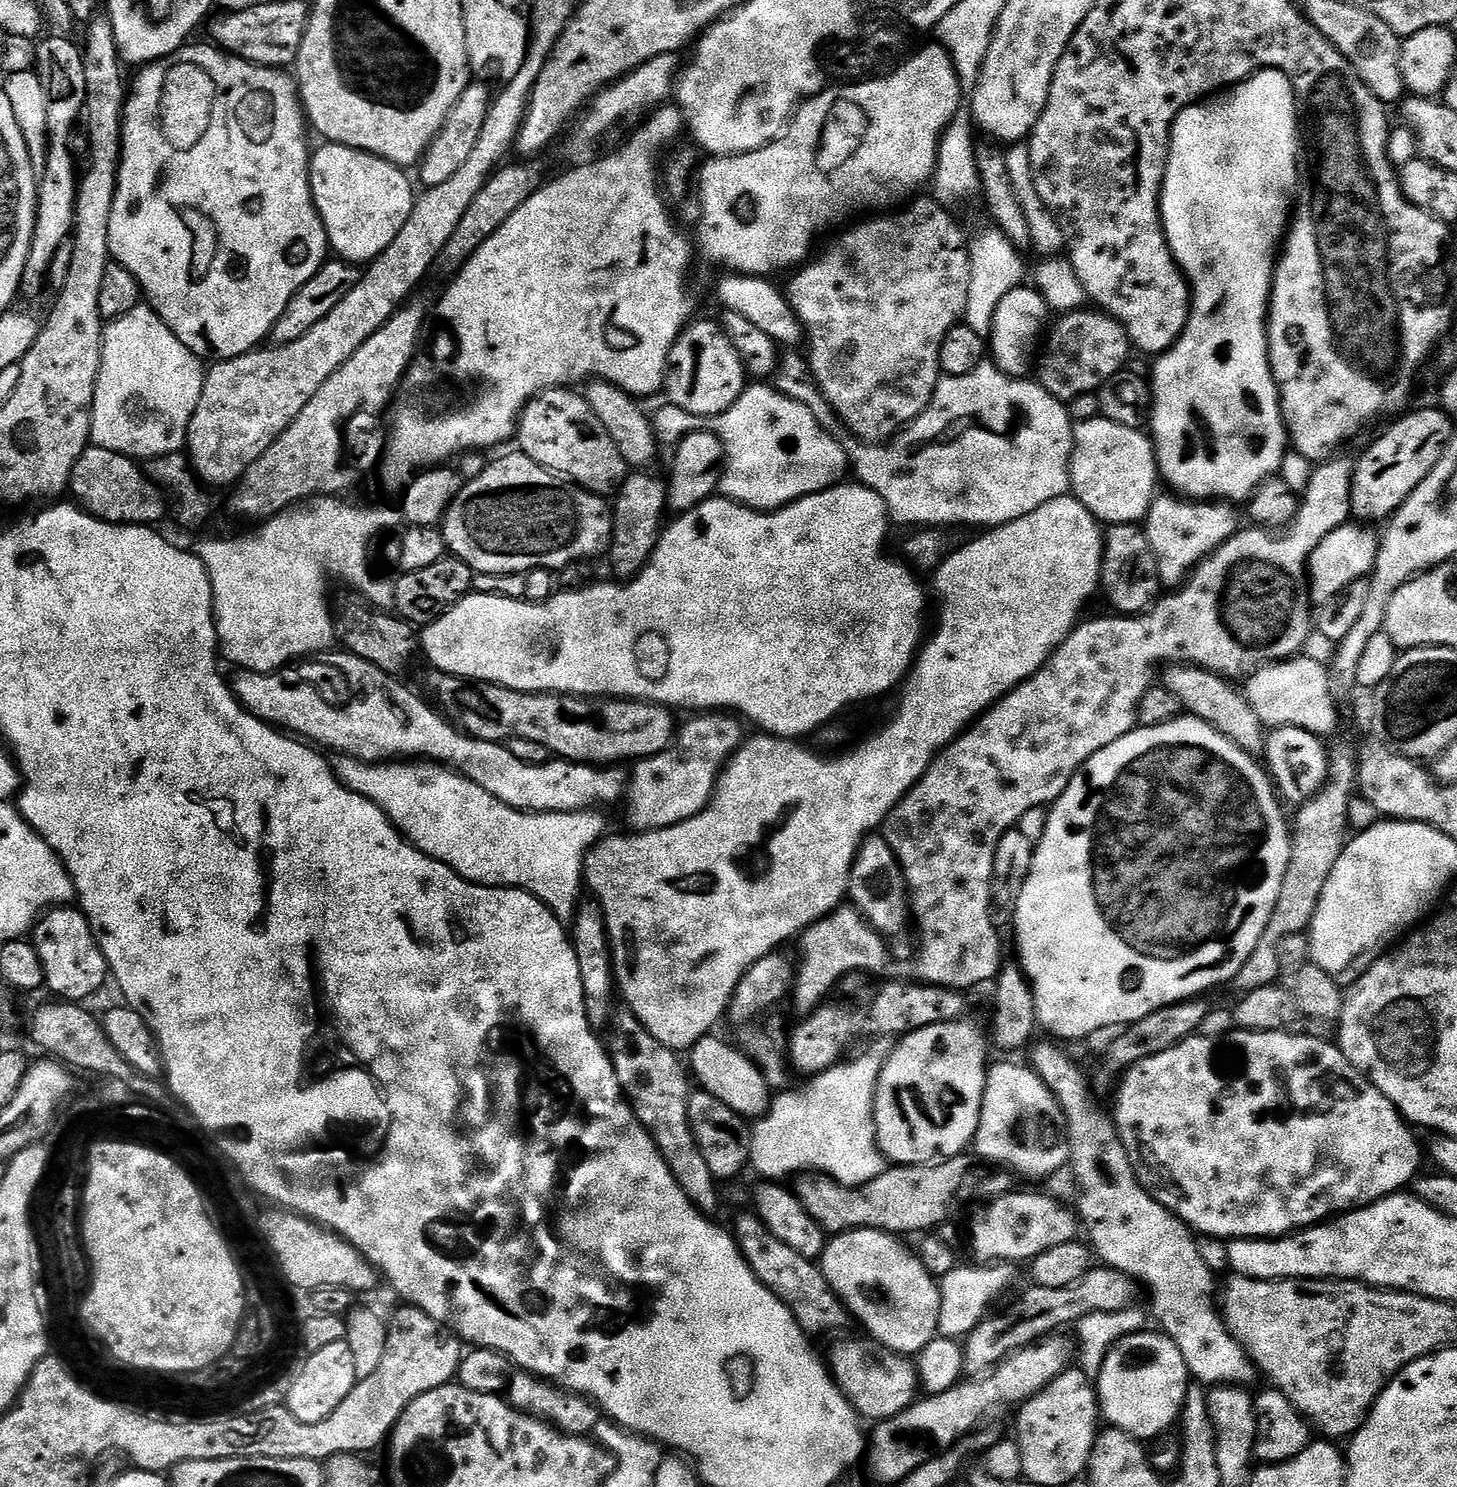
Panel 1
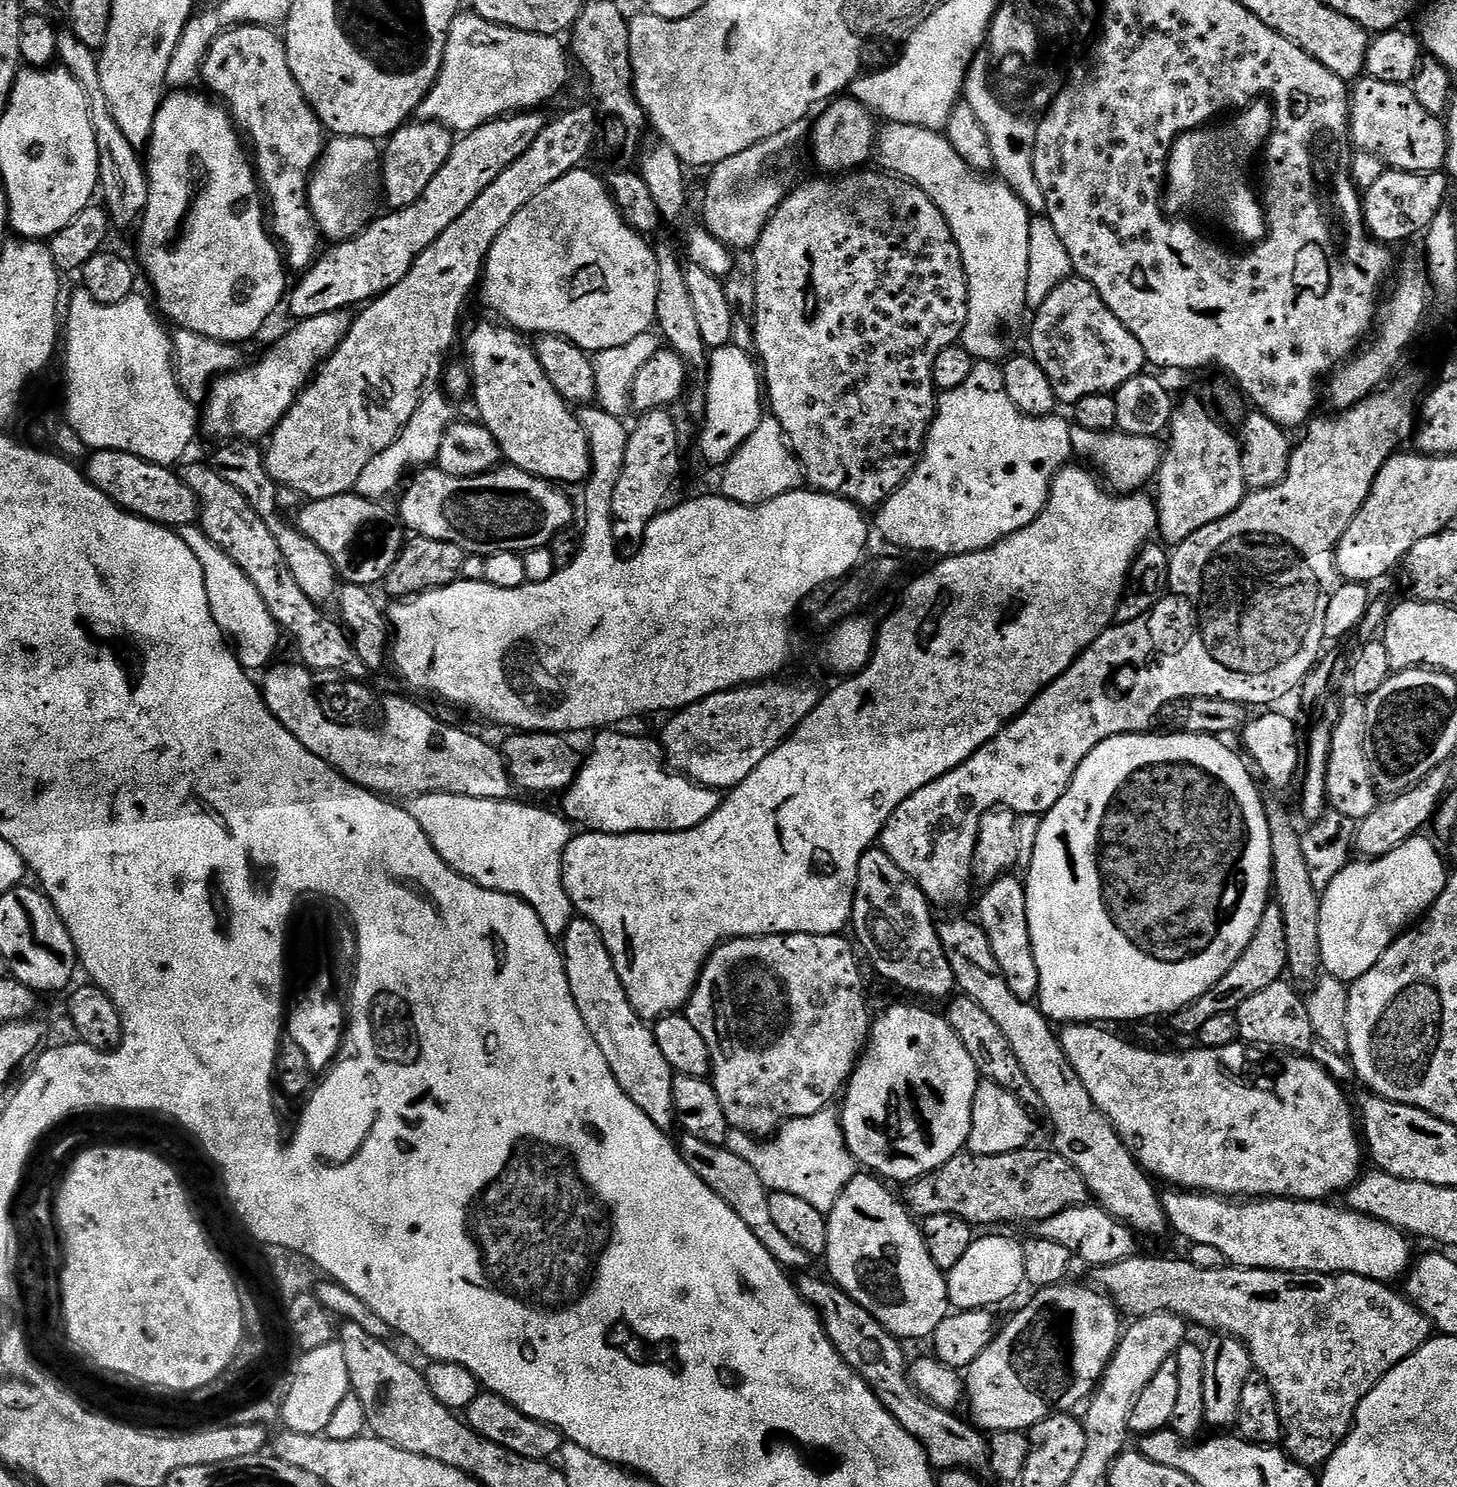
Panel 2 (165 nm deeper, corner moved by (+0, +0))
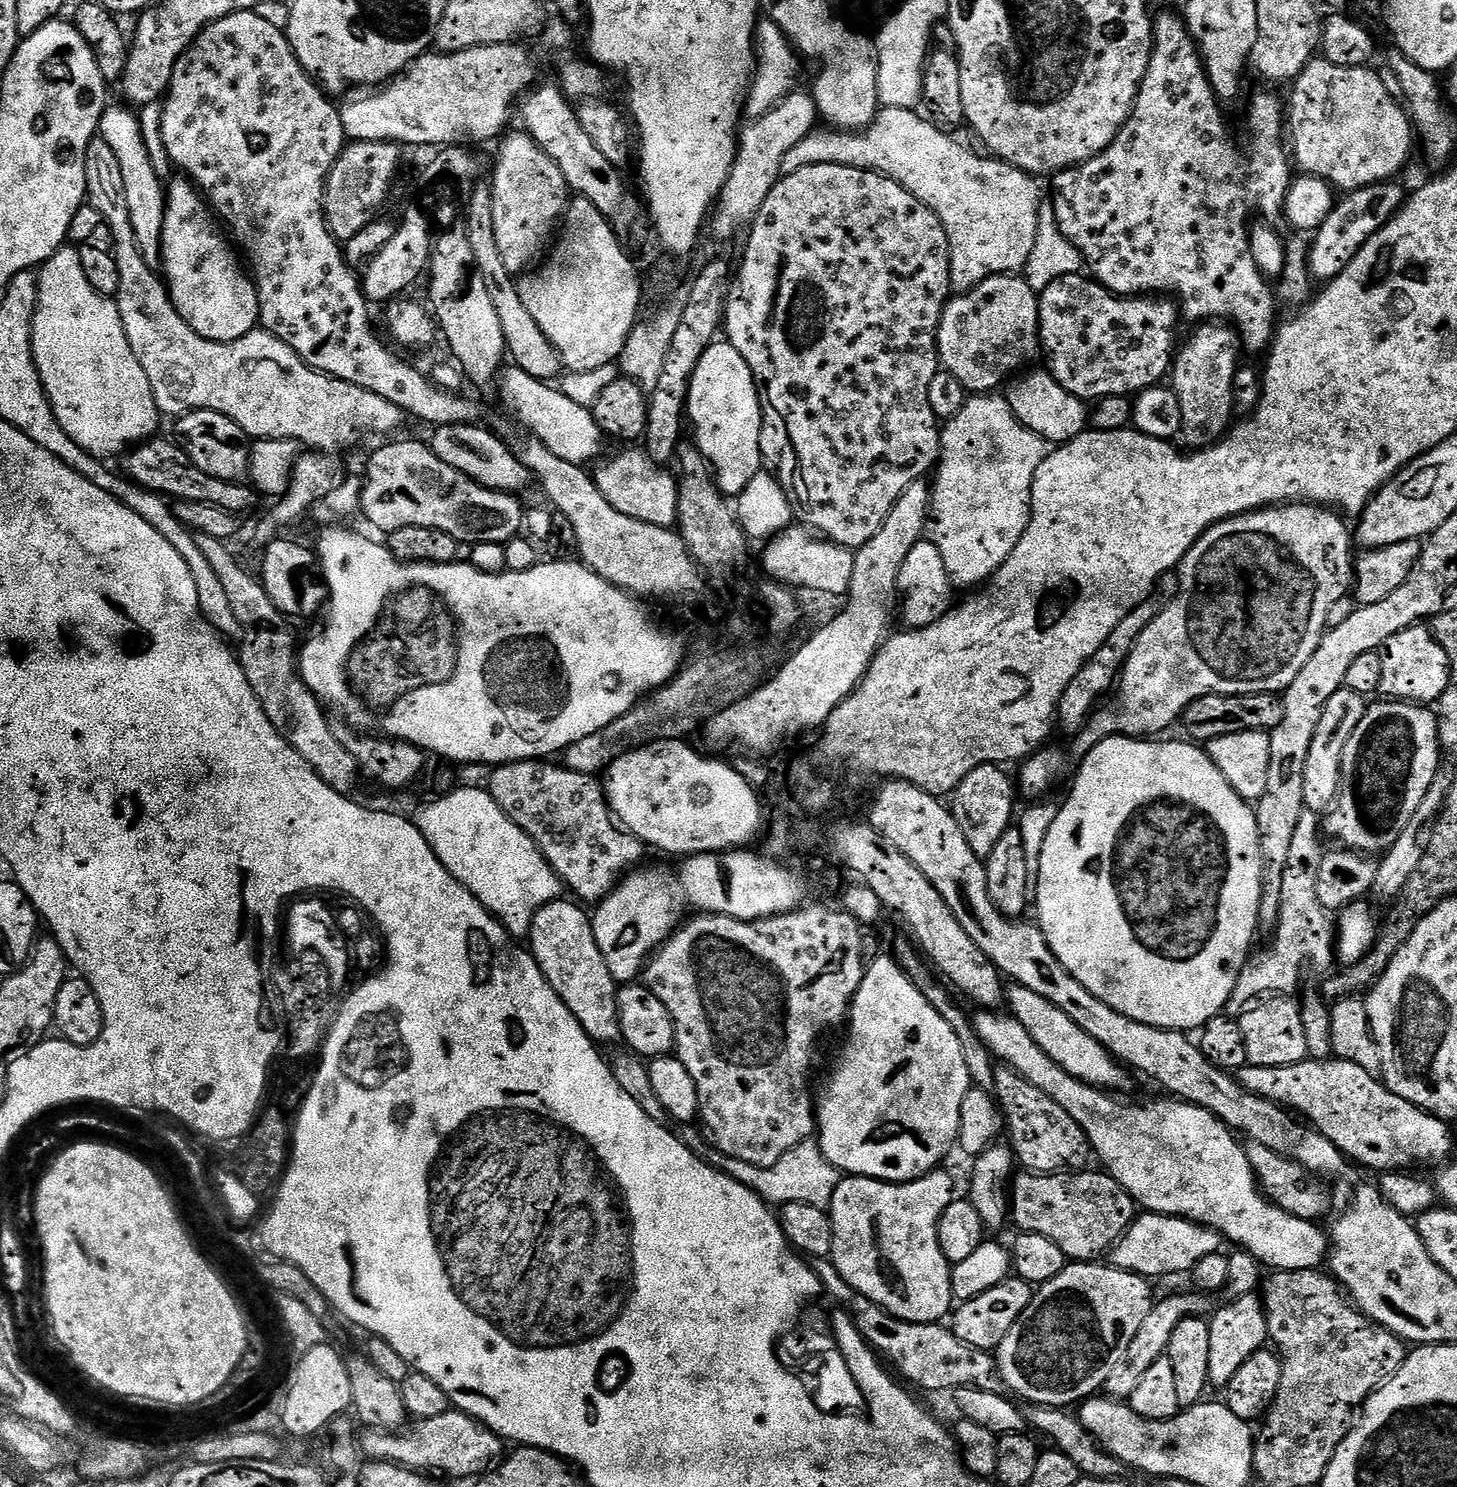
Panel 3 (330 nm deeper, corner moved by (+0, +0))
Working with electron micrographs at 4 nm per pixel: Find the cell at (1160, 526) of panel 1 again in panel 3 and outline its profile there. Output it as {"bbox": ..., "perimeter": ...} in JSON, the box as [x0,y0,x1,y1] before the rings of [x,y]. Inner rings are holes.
{"bbox":[1170,322,1242,450],"perimeter":[[[1200,322],[1188,336],[1188,341],[1179,345],[1178,351],[1172,361],[1170,369],[1170,387],[1172,393],[1178,398],[1178,406],[1182,406],[1182,426],[1179,439],[1184,440],[1183,447],[1188,450],[1209,448],[1233,427],[1232,412],[1232,387],[1234,386],[1234,374],[1241,363],[1242,345],[1239,336],[1227,323],[1224,322]]]}

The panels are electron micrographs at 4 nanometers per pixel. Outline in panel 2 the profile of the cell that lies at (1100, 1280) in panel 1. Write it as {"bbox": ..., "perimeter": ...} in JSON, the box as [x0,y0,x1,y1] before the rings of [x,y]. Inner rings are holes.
{"bbox":[1094,1254,1434,1470],"perimeter":[[[1137,1254],[1125,1260],[1119,1260],[1113,1264],[1097,1268],[1094,1275],[1096,1275],[1095,1287],[1103,1292],[1105,1296],[1109,1296],[1125,1317],[1139,1318],[1165,1312],[1166,1314],[1181,1316],[1189,1325],[1201,1324],[1204,1328],[1216,1328],[1212,1330],[1220,1334],[1233,1336],[1234,1339],[1243,1342],[1248,1348],[1253,1369],[1267,1382],[1276,1399],[1278,1414],[1282,1418],[1282,1426],[1284,1427],[1283,1451],[1287,1452],[1298,1463],[1304,1464],[1313,1470],[1327,1464],[1328,1459],[1338,1450],[1340,1443],[1347,1438],[1353,1424],[1356,1422],[1358,1406],[1364,1401],[1366,1394],[1370,1394],[1370,1390],[1374,1390],[1374,1386],[1378,1386],[1378,1382],[1382,1382],[1382,1378],[1386,1378],[1386,1374],[1390,1374],[1390,1370],[1394,1370],[1394,1366],[1398,1366],[1398,1362],[1410,1358],[1410,1354],[1417,1352],[1434,1335],[1434,1325],[1428,1319],[1428,1315],[1415,1308],[1408,1297],[1401,1294],[1397,1289],[1396,1293],[1392,1289],[1395,1287],[1378,1280],[1362,1278],[1358,1274],[1350,1274],[1349,1272],[1339,1274],[1331,1272],[1275,1272],[1265,1268],[1238,1268],[1235,1266],[1229,1266],[1222,1270],[1202,1270],[1199,1266],[1191,1264],[1186,1258],[1171,1260],[1168,1256]]]}

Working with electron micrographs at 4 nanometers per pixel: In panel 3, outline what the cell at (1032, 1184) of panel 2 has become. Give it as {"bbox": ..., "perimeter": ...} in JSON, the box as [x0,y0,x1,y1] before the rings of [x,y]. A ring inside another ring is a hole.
{"bbox":[1010,1170,1138,1262],"perimeter":[[[1069,1170],[1067,1172],[1029,1172],[1021,1171],[1019,1175],[1013,1179],[1010,1185],[1010,1220],[1014,1225],[1017,1224],[1017,1229],[1020,1232],[1029,1232],[1030,1234],[1042,1234],[1042,1238],[1050,1238],[1050,1242],[1055,1242],[1061,1249],[1065,1258],[1072,1262],[1096,1262],[1101,1258],[1107,1257],[1112,1251],[1112,1247],[1122,1238],[1122,1234],[1126,1234],[1126,1230],[1136,1219],[1138,1215],[1138,1205],[1133,1200],[1132,1195],[1118,1183],[1113,1176],[1108,1175],[1103,1170],[1097,1172],[1088,1172],[1089,1170]]]}

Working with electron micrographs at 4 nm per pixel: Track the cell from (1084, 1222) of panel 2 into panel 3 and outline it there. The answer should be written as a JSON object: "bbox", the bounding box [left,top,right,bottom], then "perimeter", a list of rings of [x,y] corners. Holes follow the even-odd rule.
{"bbox":[1110,1210,1222,1278],"perimeter":[[[1144,1210],[1112,1247],[1110,1263],[1114,1268],[1121,1268],[1145,1278],[1176,1276],[1179,1272],[1191,1273],[1192,1267],[1202,1262],[1202,1258],[1210,1258],[1210,1254],[1221,1251],[1221,1248],[1222,1237],[1213,1228],[1206,1228],[1193,1220],[1184,1220],[1180,1216],[1163,1216]]]}

